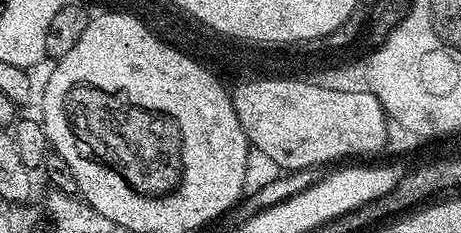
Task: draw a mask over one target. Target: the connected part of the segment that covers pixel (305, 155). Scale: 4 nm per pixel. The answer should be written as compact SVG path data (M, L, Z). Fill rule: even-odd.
M252 83L252 87L244 87L240 95L236 95L236 106L239 108L240 119L247 127L246 137L253 148L256 147L265 155L267 162L276 162L285 172L304 171L307 167L316 167L319 163L328 163L331 159L340 159L343 155L368 155L371 151L384 151L388 139L388 122L380 116L376 100L368 99L368 95L337 95L336 91L320 90L320 87L304 87L304 83Z

